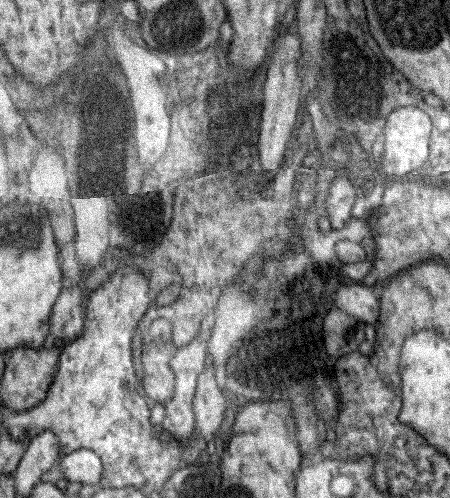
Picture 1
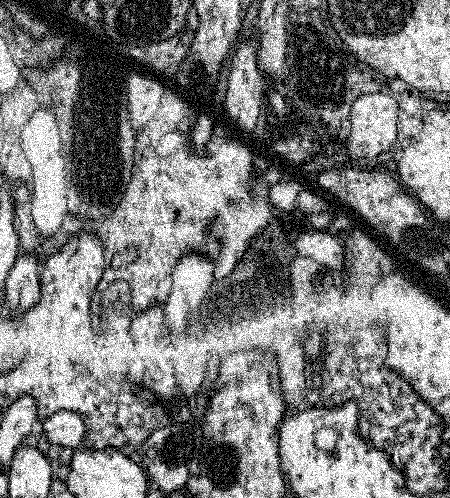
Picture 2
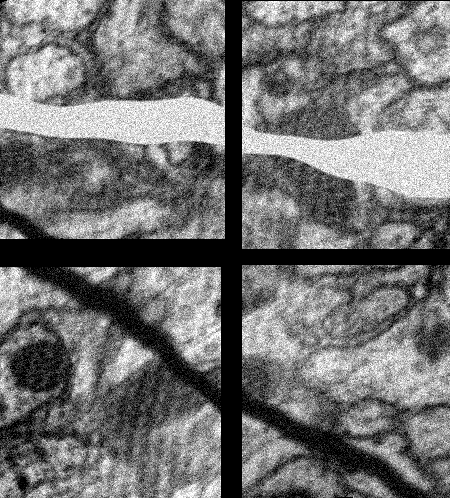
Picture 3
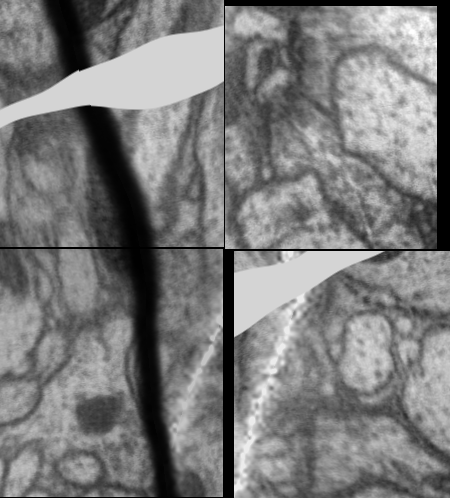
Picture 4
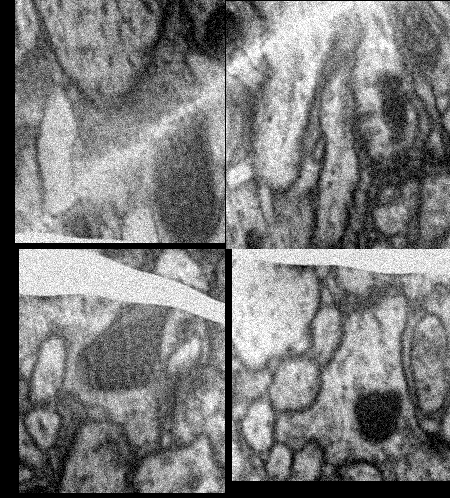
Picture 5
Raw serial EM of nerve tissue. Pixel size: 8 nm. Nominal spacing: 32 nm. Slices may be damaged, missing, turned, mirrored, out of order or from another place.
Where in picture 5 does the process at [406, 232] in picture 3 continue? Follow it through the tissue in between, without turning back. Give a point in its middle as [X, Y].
[44, 426]

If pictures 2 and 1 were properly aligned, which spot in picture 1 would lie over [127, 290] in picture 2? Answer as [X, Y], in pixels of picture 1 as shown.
[169, 327]

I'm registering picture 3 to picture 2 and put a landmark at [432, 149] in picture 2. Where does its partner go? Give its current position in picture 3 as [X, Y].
[53, 3]

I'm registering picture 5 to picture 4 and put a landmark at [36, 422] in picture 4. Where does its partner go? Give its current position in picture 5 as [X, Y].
[319, 413]

